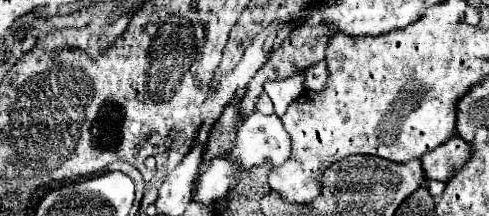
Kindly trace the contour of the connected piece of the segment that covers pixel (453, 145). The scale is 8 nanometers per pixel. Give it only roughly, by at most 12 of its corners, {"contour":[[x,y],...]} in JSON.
{"contour":[[458,137],[422,157],[426,181],[448,181],[470,157]]}

